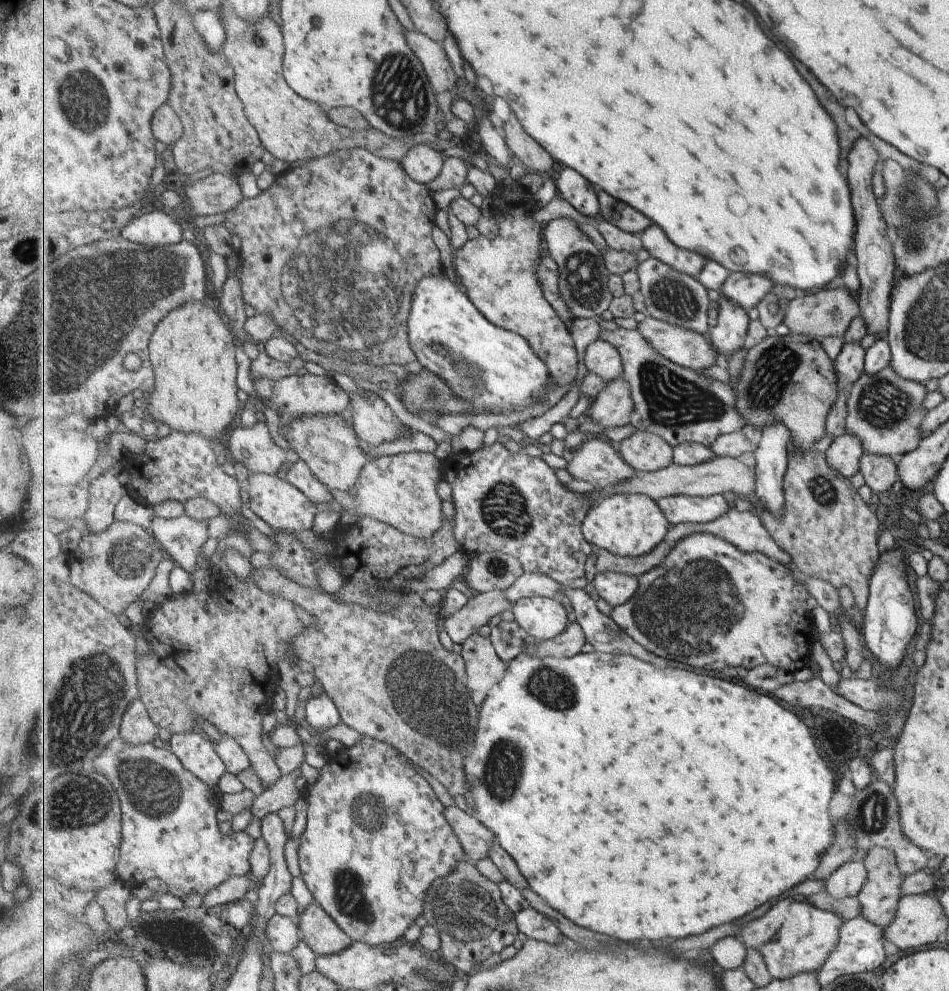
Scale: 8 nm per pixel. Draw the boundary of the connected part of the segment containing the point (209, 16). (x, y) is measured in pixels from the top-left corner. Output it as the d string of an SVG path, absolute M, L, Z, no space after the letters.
M218 9L203 10L194 15L193 19L197 23L197 30L201 31L201 38L205 38L205 44L209 46L209 52L221 52L228 37L228 29Z

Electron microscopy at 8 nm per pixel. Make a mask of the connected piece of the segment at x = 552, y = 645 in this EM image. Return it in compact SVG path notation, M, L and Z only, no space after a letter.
M576 621L569 622L569 626L555 638L525 646L524 652L531 652L541 658L555 657L558 659L572 657L581 653L585 641L585 630Z

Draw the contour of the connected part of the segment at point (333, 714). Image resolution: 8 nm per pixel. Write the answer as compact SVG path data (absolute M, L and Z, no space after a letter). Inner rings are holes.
M321 692L307 702L304 720L318 734L341 723L341 712L333 698L327 696L326 692Z

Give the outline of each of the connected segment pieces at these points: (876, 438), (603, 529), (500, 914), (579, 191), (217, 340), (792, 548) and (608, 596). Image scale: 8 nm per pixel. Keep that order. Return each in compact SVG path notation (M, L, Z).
M885 366L875 374L862 372L851 384L849 397L846 398L845 433L859 438L863 453L897 459L902 454L915 450L924 436L919 430L919 422L923 422L927 414L927 410L921 408L921 402L927 393L924 384L903 380L891 370L891 366Z
M625 492L607 495L598 502L585 517L583 531L585 538L599 549L609 550L615 556L637 557L656 549L668 536L672 527L669 516L653 498L645 494Z
M469 858L457 870L436 882L426 897L425 915L443 934L441 958L464 975L481 969L481 962L515 944L519 926L515 913L505 904L500 885L487 878Z
M564 167L555 180L555 187L558 197L566 200L579 213L592 217L600 212L600 196L595 194L593 184L580 171Z
M189 302L169 314L153 334L150 358L156 385L149 398L149 412L158 424L167 424L173 431L195 432L221 440L223 430L231 426L241 410L237 398L237 356L235 340L223 324L216 306L208 302Z
M811 447L803 452L790 450L788 474L784 478L783 518L775 518L773 510L760 508L763 526L775 544L787 552L795 569L814 579L829 582L833 588L847 586L853 594L855 606L863 610L868 593L868 580L878 558L877 525L869 505L857 496L857 490L843 474L828 464L824 452Z
M615 572L597 574L593 584L598 594L615 607L631 601L640 588L638 577Z

